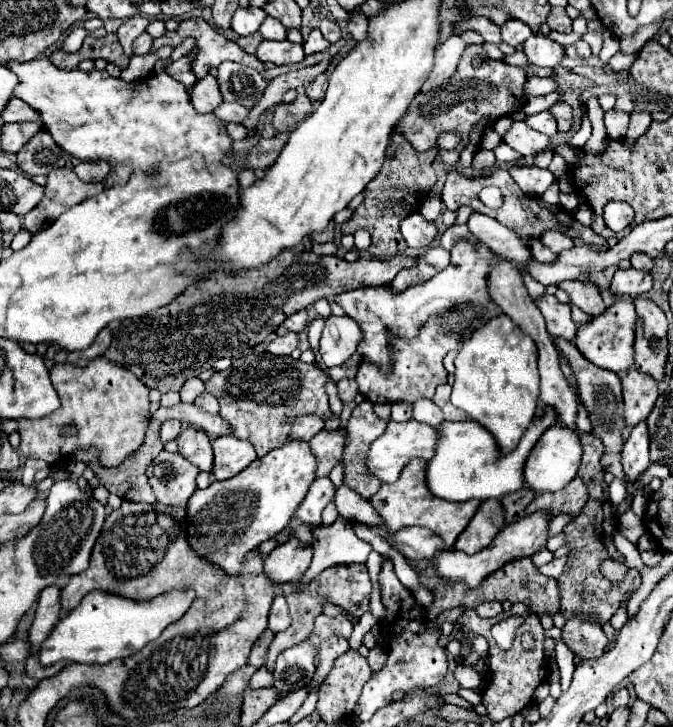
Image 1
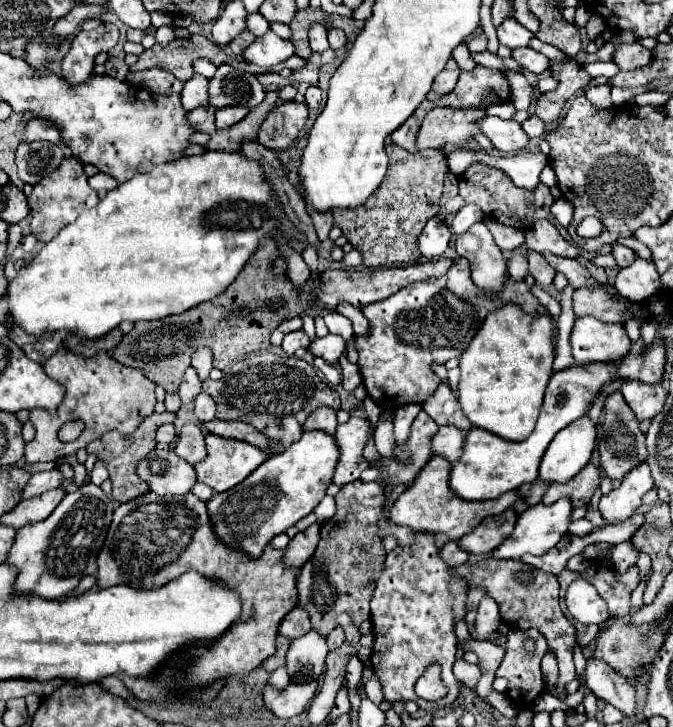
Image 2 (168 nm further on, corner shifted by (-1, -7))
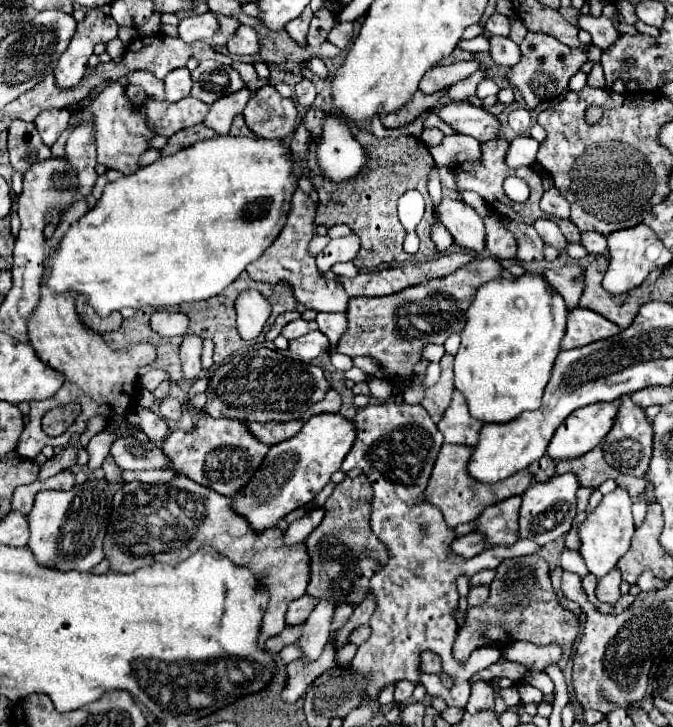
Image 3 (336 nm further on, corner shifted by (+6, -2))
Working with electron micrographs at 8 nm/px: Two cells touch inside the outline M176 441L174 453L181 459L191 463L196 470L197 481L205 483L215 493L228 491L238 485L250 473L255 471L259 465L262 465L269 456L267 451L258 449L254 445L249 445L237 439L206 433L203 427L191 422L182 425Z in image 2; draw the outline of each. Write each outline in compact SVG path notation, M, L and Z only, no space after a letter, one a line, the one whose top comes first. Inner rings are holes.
M196 423L182 425L174 453L192 465L203 461L206 457L205 434L203 427L199 427Z
M207 432L204 437L206 457L203 461L194 463L197 481L205 483L211 487L215 493L222 493L235 487L250 473L255 471L259 465L262 465L268 459L269 453L265 450L258 449L254 445L249 445L244 441L237 439L225 438L220 435Z

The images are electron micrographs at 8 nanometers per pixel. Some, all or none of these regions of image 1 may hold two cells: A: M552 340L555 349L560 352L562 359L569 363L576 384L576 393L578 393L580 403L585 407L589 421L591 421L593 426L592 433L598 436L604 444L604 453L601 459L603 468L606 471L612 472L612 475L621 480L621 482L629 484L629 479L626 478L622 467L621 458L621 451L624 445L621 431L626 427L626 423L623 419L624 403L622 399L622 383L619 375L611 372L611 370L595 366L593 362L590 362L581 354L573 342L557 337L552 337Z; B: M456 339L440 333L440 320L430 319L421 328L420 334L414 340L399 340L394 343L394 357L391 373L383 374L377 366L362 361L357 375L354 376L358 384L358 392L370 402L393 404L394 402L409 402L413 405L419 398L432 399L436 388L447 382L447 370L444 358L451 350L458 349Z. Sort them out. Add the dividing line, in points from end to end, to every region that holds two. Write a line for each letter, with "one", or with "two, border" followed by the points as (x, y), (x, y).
A: one
B: one

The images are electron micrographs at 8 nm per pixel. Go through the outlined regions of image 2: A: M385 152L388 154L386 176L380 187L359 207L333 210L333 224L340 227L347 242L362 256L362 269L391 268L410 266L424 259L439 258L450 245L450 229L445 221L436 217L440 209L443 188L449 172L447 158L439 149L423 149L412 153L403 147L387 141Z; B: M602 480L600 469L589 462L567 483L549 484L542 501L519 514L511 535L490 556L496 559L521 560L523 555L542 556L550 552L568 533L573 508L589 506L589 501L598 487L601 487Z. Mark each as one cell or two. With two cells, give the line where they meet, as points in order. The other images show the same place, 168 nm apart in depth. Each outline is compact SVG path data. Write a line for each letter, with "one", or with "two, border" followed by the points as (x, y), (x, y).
A: two, border (435, 216), (425, 224), (416, 240), (418, 251), (424, 258)
B: two, border (540, 502), (549, 504), (566, 495), (573, 507)

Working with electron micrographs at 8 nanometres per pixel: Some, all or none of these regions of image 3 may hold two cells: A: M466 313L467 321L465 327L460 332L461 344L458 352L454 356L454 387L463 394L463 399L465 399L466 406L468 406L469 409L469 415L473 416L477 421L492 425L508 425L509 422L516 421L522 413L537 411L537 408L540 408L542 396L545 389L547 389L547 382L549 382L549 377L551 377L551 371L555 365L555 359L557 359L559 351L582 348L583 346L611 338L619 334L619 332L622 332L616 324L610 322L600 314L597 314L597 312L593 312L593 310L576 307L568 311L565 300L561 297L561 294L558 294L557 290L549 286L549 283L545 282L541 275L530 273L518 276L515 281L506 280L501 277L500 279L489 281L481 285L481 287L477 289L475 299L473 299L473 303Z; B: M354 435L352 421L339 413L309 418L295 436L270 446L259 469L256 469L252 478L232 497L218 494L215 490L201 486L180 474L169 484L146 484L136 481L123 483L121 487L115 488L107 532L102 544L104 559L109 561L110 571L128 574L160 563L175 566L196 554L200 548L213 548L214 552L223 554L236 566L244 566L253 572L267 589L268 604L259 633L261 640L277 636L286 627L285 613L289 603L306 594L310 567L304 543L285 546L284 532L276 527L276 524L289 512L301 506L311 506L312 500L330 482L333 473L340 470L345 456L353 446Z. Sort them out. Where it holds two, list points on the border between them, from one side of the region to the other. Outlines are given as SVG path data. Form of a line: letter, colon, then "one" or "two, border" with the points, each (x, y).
A: two, border (568, 311), (565, 318), (565, 331), (560, 339), (560, 350)
B: two, border (230, 497), (229, 507), (240, 515), (255, 532), (272, 526), (275, 527)

